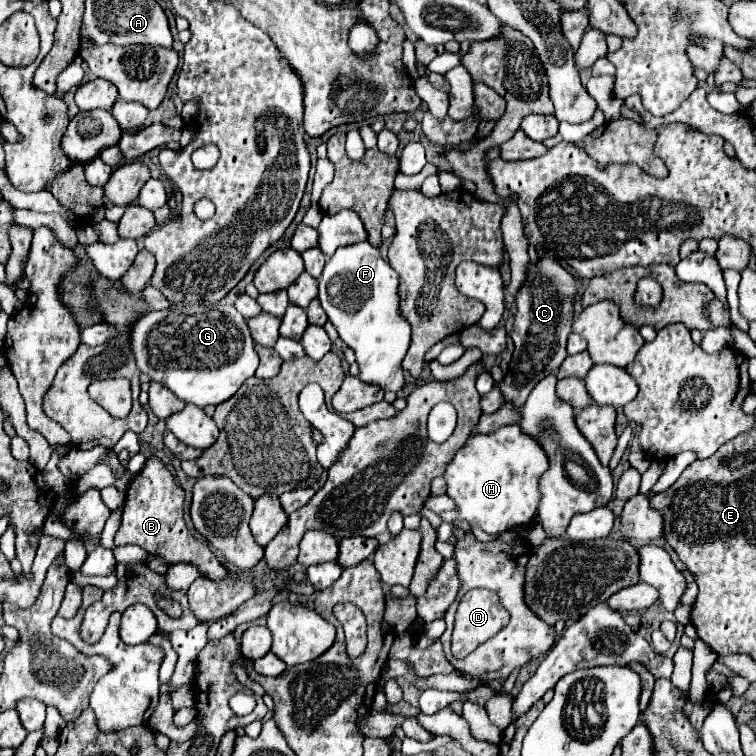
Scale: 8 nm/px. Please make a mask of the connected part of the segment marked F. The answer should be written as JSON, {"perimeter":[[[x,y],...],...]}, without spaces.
{"perimeter":[[[370,242],[338,248],[318,278],[318,300],[342,342],[354,350],[360,368],[358,378],[392,392],[404,386],[402,360],[408,352],[412,332],[408,320],[400,312],[398,278],[392,266],[382,260],[380,250]]]}

